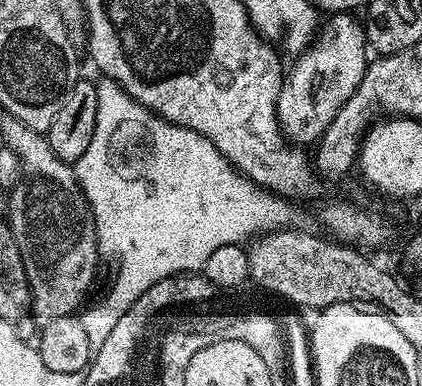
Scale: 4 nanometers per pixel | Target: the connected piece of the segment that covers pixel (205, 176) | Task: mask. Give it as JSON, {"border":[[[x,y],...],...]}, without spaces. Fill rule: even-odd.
{"border":[[[110,79],[100,80],[97,84],[97,127],[93,131],[93,143],[89,143],[89,148],[85,150],[85,155],[81,155],[81,159],[73,162],[73,168],[79,186],[83,188],[83,194],[91,205],[91,214],[95,216],[95,234],[99,237],[102,252],[112,253],[115,256],[115,278],[111,281],[111,290],[96,305],[88,304],[81,313],[92,350],[99,349],[101,343],[105,343],[109,331],[113,331],[113,326],[117,324],[117,319],[121,319],[121,315],[125,315],[125,311],[129,311],[129,307],[133,307],[133,303],[137,303],[139,297],[145,296],[150,289],[164,284],[168,280],[166,277],[171,277],[174,273],[191,273],[194,269],[195,272],[202,270],[205,259],[209,259],[209,255],[213,255],[217,247],[237,245],[256,235],[286,229],[294,222],[291,221],[295,217],[295,209],[291,206],[294,204],[244,177],[234,165],[227,162],[221,151],[217,151],[217,147],[213,147],[213,143],[209,143],[209,139],[205,139],[205,135],[197,135],[197,131],[174,125],[157,116],[151,109],[137,103],[137,99],[133,99],[117,82]]]}

